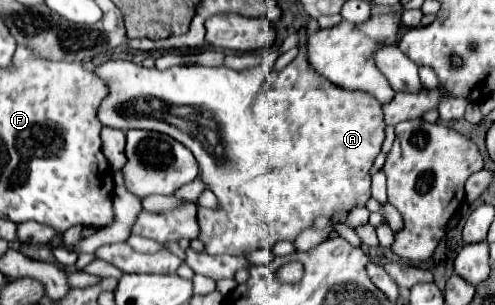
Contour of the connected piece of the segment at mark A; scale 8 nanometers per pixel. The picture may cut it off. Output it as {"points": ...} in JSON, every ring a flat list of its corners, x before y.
{"points":[[306,42,300,46,300,54,280,72,272,72,268,78,260,68,248,68,248,70,232,70,226,66,172,66,168,70,156,70,156,68,144,68,142,64,134,64,128,60,108,60,102,66,94,68,94,74,102,78,102,82,108,88,106,98,98,106,98,120,108,126,108,128,120,128,120,130,132,130,132,128,144,128,144,130,154,130,172,136,180,144,184,144,194,158,200,164,200,178,202,182,216,194,218,198,218,208,198,208,198,226,200,234,198,240,206,246,208,254,234,254,234,256,244,256,250,250,272,250,272,246,278,240,290,240,294,242,296,236,314,226,314,220,318,216,332,218,338,212,350,212,356,206,364,206,370,198,370,174,368,170,374,164,374,158,382,150,384,142,384,114,382,114,382,104,374,100,368,92,350,92,344,88,338,88,324,76,318,76,318,72,310,66,308,54,306,54]]}

